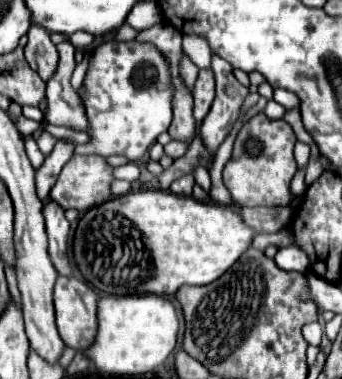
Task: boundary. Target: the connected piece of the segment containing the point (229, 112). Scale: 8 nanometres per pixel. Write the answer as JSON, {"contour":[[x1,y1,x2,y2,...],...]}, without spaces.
{"contour":[[213,57,211,69,215,73,217,95,215,95,209,115,201,123,199,137,203,139,205,149,211,155,215,155,219,145,229,137,235,121,239,119,241,107,243,107,245,97,249,95,249,89,235,79,233,69,227,61]]}

